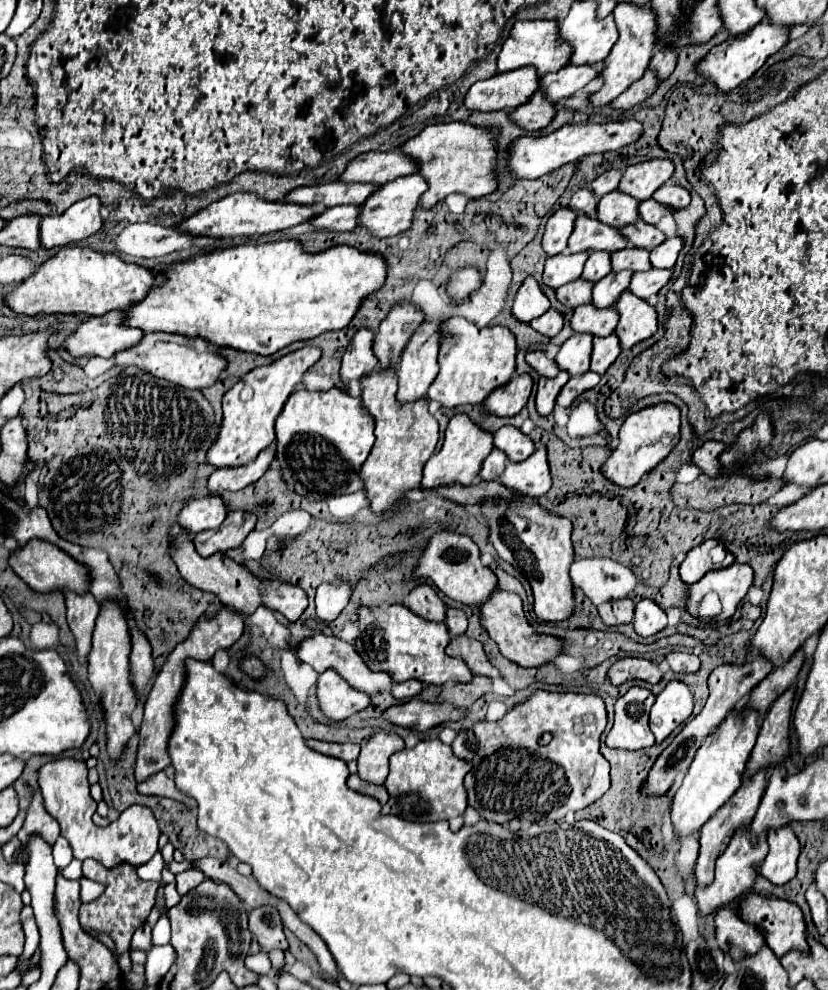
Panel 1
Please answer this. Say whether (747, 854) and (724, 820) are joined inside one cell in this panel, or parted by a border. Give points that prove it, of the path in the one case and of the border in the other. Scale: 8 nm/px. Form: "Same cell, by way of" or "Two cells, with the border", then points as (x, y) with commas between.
Two cells, with the border (696, 886), (708, 887), (712, 885), (717, 859), (725, 852), (735, 833), (739, 829), (748, 828)

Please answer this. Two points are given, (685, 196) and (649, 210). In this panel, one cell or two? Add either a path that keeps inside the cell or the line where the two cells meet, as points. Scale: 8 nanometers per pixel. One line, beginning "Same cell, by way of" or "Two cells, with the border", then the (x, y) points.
Two cells, with the border (653, 196), (655, 198), (655, 201), (659, 201), (660, 204), (664, 204), (665, 207), (676, 208), (676, 210)

